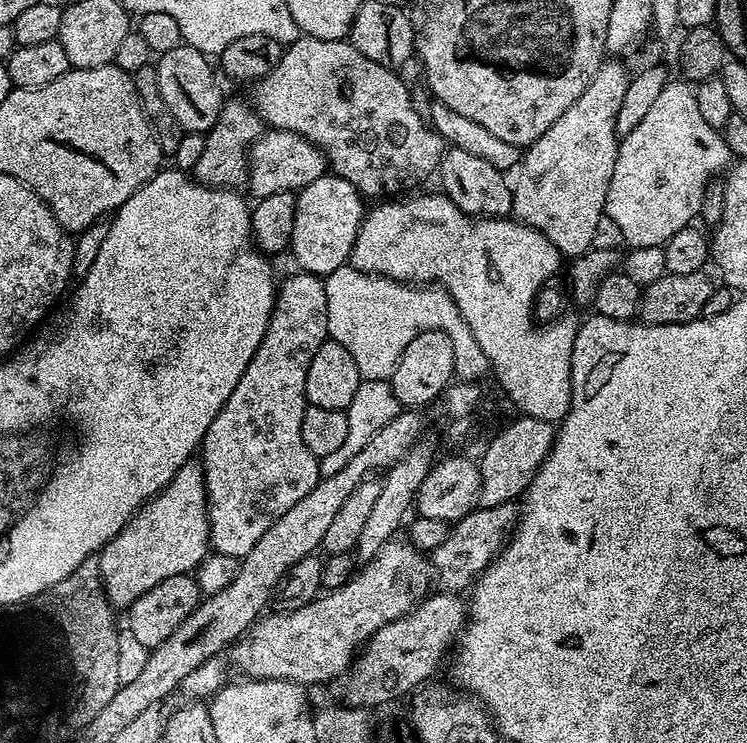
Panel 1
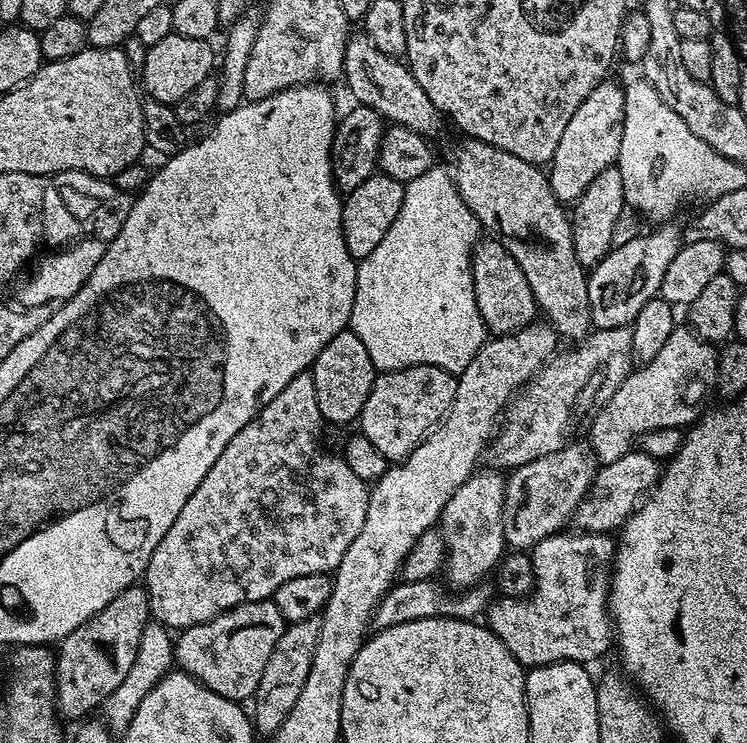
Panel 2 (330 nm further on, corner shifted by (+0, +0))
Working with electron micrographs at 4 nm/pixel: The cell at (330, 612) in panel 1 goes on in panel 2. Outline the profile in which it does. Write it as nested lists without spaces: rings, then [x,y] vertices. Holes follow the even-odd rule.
[[[477,470],[473,472],[471,478],[454,492],[454,498],[450,498],[450,502],[446,502],[446,506],[442,510],[438,521],[438,531],[444,538],[444,551],[446,553],[442,576],[443,579],[456,590],[477,587],[477,585],[483,581],[480,579],[482,579],[488,571],[491,573],[506,555],[504,519],[502,518],[506,476],[505,473],[500,470],[487,471],[488,472]]]

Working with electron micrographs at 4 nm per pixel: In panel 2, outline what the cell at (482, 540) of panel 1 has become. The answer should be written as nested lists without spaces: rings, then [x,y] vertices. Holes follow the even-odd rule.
[[[633,450],[627,452],[618,462],[597,467],[596,477],[592,480],[590,490],[582,498],[571,523],[581,532],[615,533],[623,528],[628,517],[640,507],[648,493],[660,481],[661,461],[647,456],[644,452]]]

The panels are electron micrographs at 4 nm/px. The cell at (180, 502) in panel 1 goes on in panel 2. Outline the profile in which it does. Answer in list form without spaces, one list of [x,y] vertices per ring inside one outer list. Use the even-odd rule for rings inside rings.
[[[133,586],[126,589],[110,606],[98,610],[94,618],[90,618],[78,630],[71,632],[65,640],[59,641],[56,657],[56,710],[65,721],[83,721],[91,717],[92,712],[99,709],[114,694],[114,689],[126,678],[130,666],[134,666],[134,654],[138,654],[138,642],[142,638],[142,630],[150,622],[148,610],[148,594],[143,587]]]

